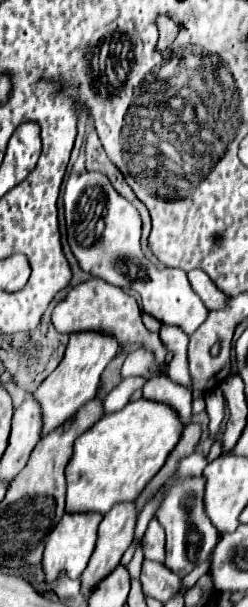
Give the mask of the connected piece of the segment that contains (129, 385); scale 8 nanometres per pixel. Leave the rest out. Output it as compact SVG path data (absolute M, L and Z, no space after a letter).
M128 377L128 379L124 379L118 387L114 387L114 389L108 393L108 397L104 399L104 409L106 409L106 413L112 413L112 411L122 409L122 407L128 403L130 395L144 385L144 381L146 381L146 379L142 379L142 377Z

